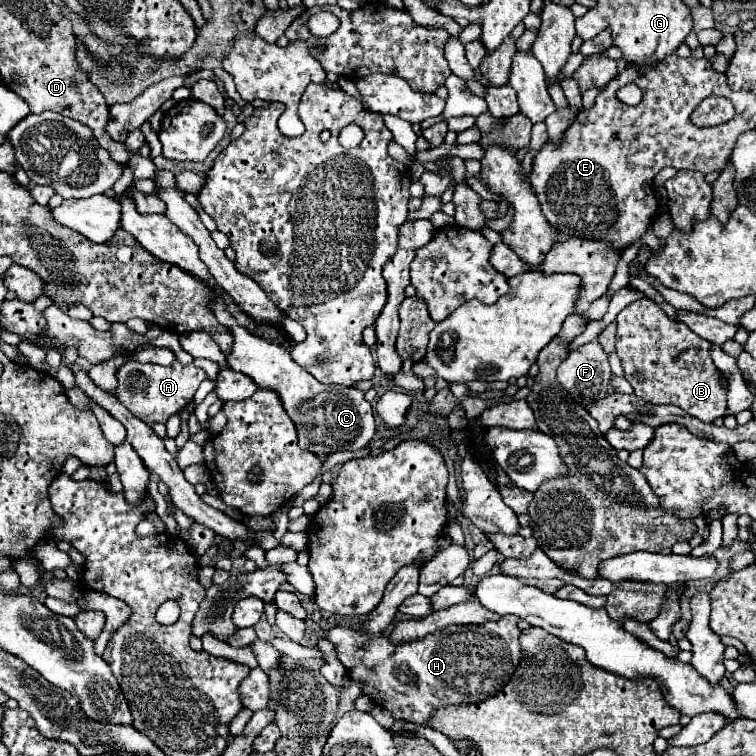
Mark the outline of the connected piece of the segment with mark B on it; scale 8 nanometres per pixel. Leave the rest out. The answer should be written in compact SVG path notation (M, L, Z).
M642 297L642 299L630 303L626 309L622 309L622 311L618 313L618 319L616 319L616 321L618 321L616 353L618 353L618 357L620 357L620 361L622 361L626 381L634 387L634 395L638 395L638 397L642 397L642 399L646 399L646 401L652 401L652 403L672 403L672 405L678 405L678 407L684 409L688 415L692 415L692 417L696 417L696 419L700 419L700 421L704 421L704 423L712 423L714 419L726 415L726 391L728 391L728 389L722 385L720 371L718 371L718 367L714 365L714 361L712 361L712 357L710 357L710 341L698 337L698 335L696 335L694 331L690 331L684 323L676 323L676 321L668 319L668 317L664 315L664 311L662 311L662 309L660 309L652 299L646 299L646 297Z

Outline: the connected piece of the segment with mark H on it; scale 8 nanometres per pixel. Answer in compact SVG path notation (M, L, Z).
M504 615L504 619L484 625L442 627L424 639L416 639L416 643L400 643L400 647L392 647L386 633L368 639L368 633L348 627L310 633L306 646L283 638L274 638L270 644L294 659L324 659L324 653L316 645L320 639L328 639L336 647L336 657L346 667L348 677L364 683L364 695L388 709L394 719L420 725L426 723L440 705L480 703L506 685L520 663L520 629L516 621L518 617Z

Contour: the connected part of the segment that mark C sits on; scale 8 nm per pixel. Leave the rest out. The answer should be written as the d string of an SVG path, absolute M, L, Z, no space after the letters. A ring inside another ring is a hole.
M214 297L208 303L208 309L234 337L232 351L226 355L230 369L248 375L260 389L270 389L280 395L280 401L284 403L284 409L298 431L300 449L308 449L318 457L326 457L334 451L358 451L370 447L370 441L376 431L376 419L374 409L364 399L362 391L354 387L324 385L316 381L306 369L296 365L296 361L284 347L268 343L258 335L254 337L254 333L240 327L236 319L226 311L224 297Z

